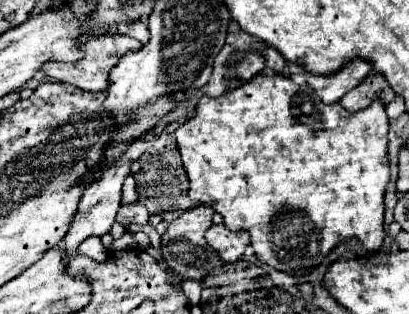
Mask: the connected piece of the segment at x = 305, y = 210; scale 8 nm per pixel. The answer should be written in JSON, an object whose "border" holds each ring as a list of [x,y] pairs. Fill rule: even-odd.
{"border":[[[257,73],[253,79],[249,79],[247,83],[243,83],[237,89],[229,89],[225,91],[221,97],[201,97],[195,109],[195,117],[191,117],[189,121],[185,121],[177,131],[177,149],[181,153],[183,159],[183,167],[187,171],[189,177],[189,197],[201,205],[209,205],[213,207],[217,213],[223,215],[223,223],[227,225],[227,229],[237,231],[237,229],[245,229],[251,233],[251,247],[255,249],[255,255],[275,267],[277,271],[297,271],[297,269],[309,269],[309,267],[317,267],[323,257],[343,239],[347,237],[357,237],[365,249],[369,251],[377,251],[383,243],[385,231],[383,231],[383,195],[385,195],[385,187],[389,183],[389,161],[387,161],[387,127],[389,127],[389,119],[385,115],[385,105],[381,99],[373,99],[369,107],[359,109],[355,113],[347,111],[341,103],[331,103],[325,105],[319,101],[317,93],[309,87],[309,85],[297,85],[293,83],[289,77],[283,75],[263,75]]]}

